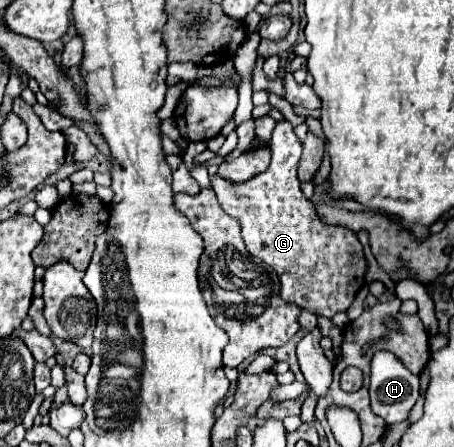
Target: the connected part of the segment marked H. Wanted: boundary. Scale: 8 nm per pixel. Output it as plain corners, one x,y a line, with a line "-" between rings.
375,352
373,360
371,360
371,386
369,386
369,394
371,394
371,408
375,414
379,414
389,426
397,424
397,422
405,422
409,418
411,408
415,406
417,398
419,398
419,376
411,374
399,360
395,354
391,352

